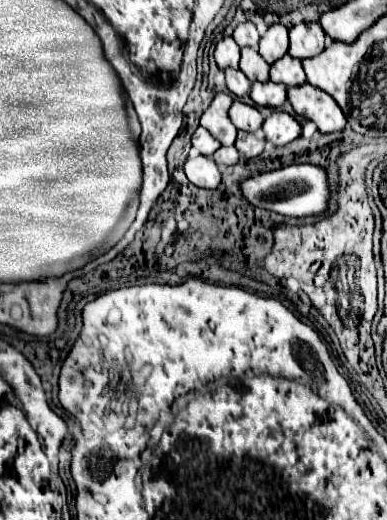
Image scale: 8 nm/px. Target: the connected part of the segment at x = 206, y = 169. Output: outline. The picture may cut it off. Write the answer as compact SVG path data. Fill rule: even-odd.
M199 155L185 161L185 175L187 179L203 189L217 189L221 183L221 173L211 157Z

